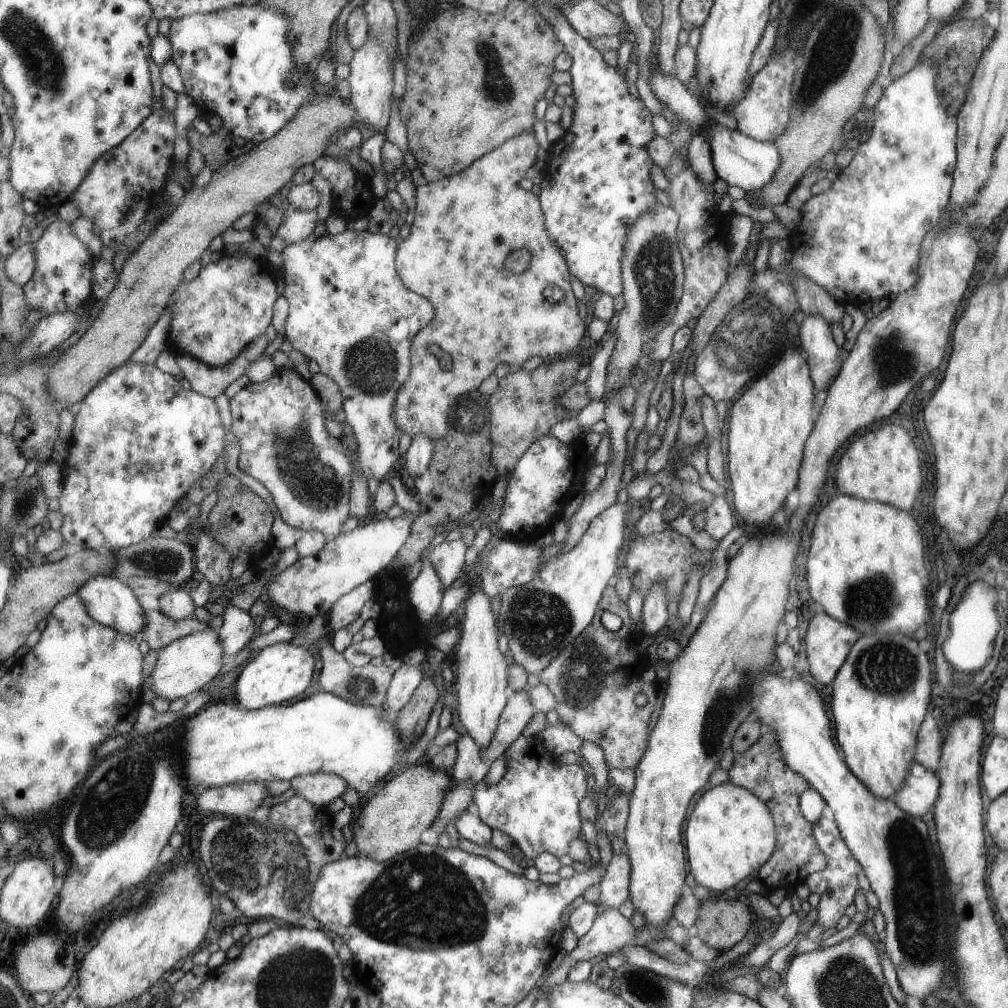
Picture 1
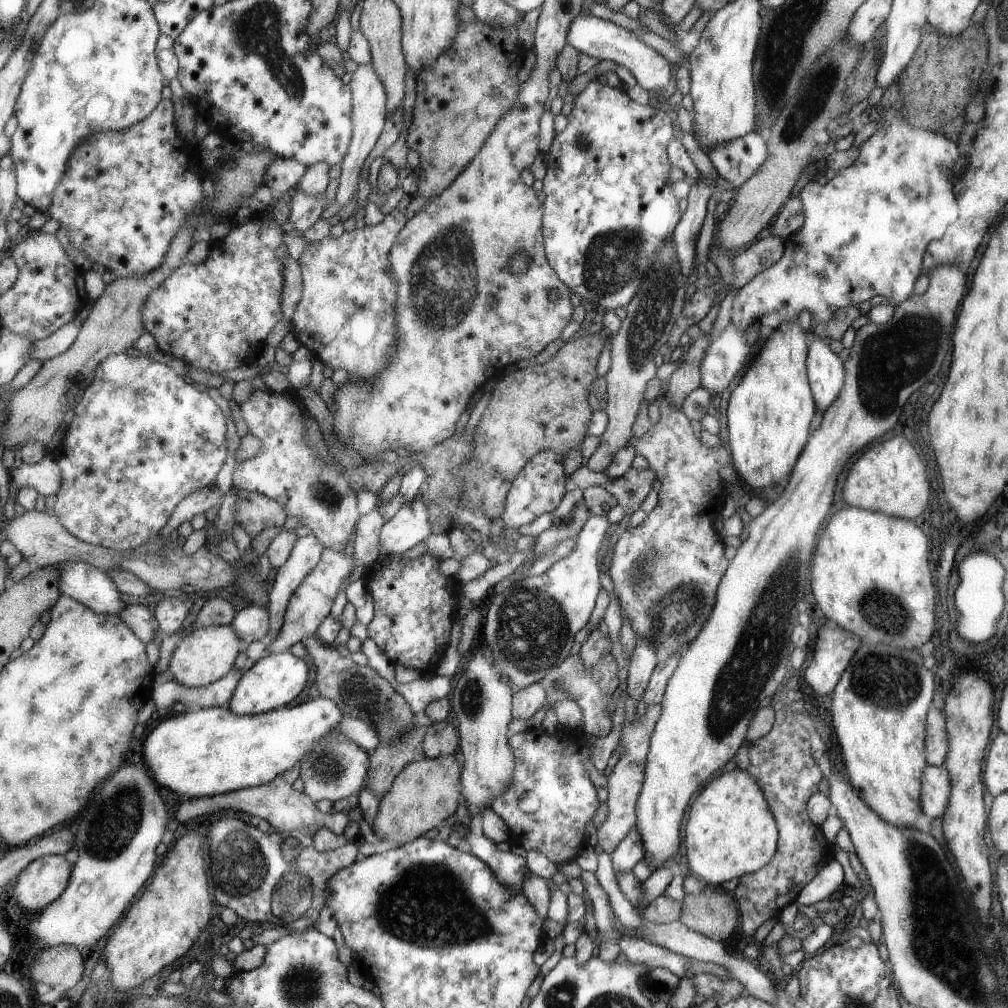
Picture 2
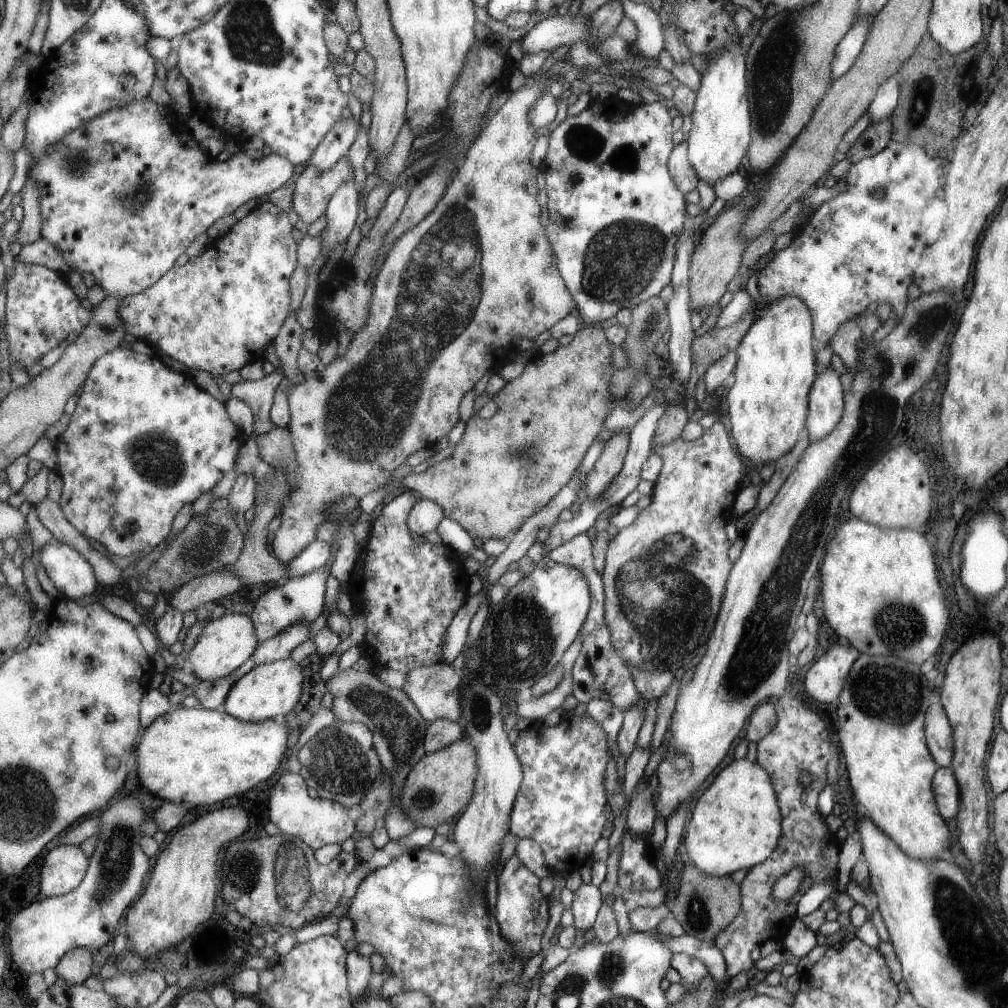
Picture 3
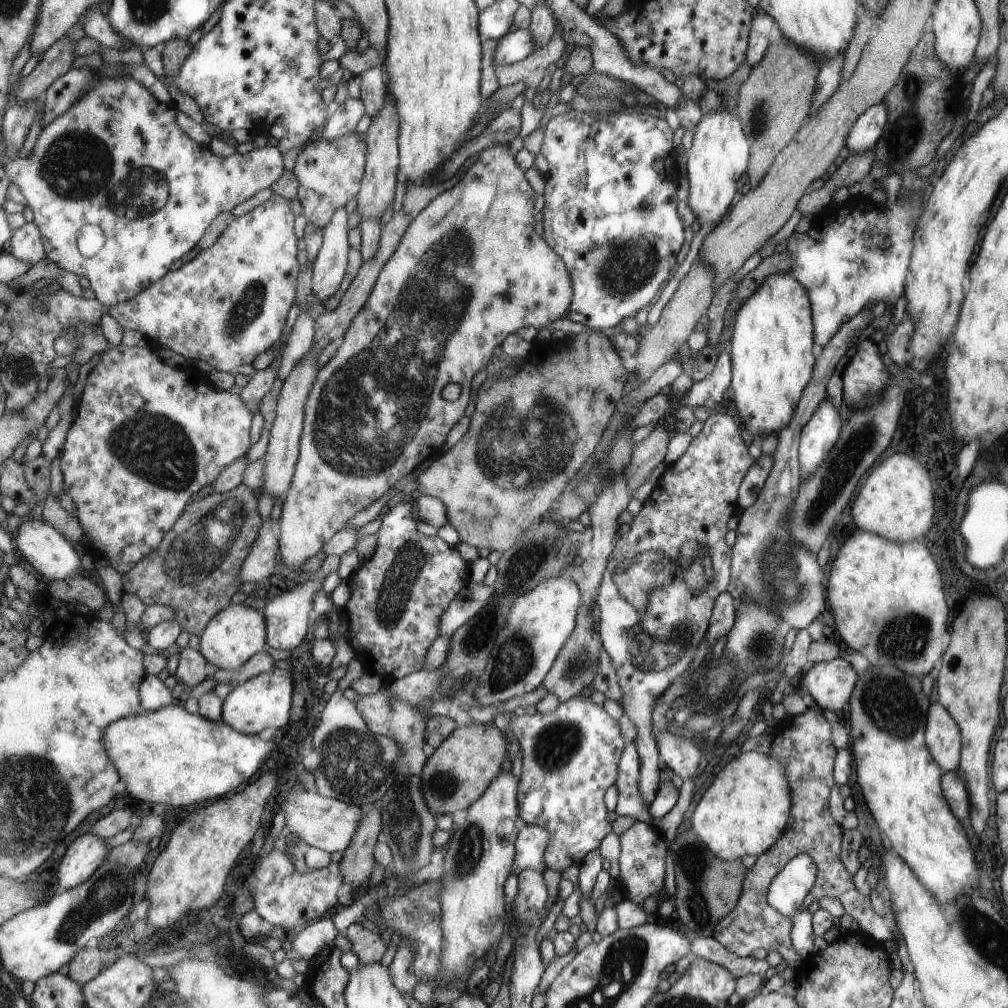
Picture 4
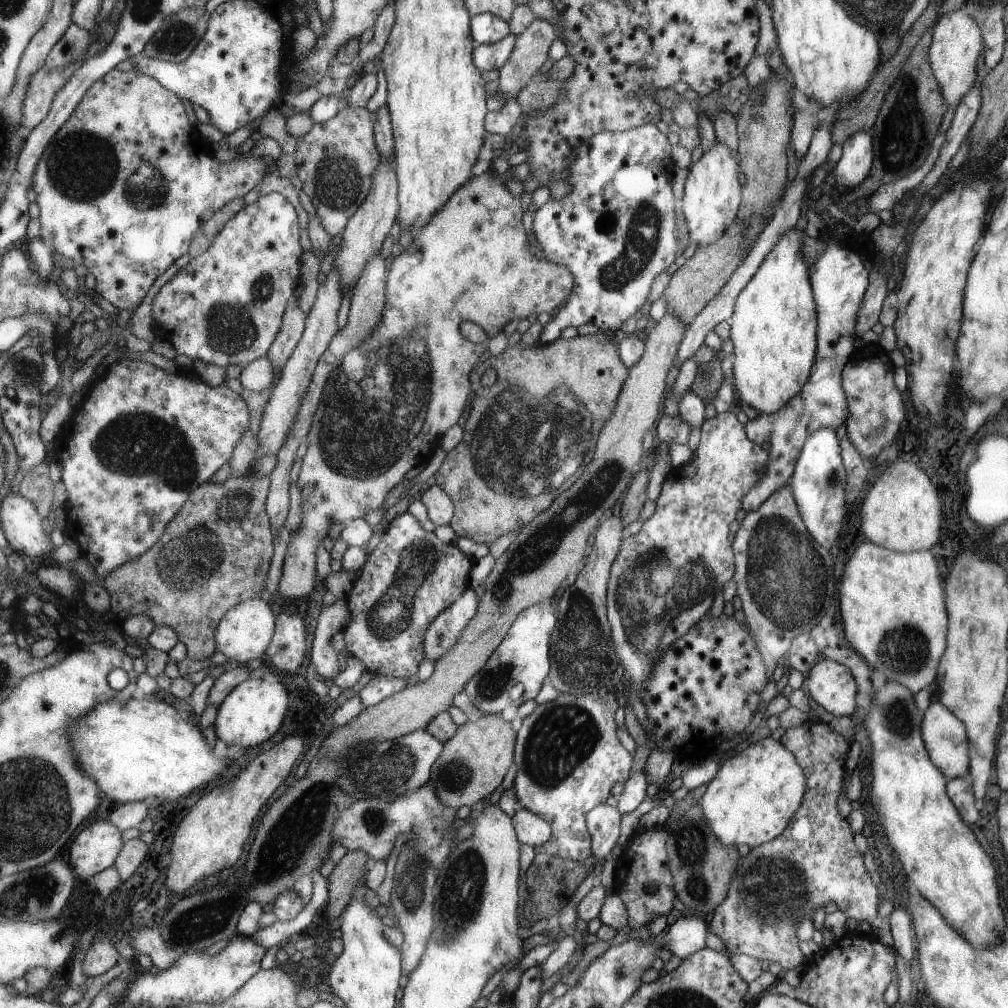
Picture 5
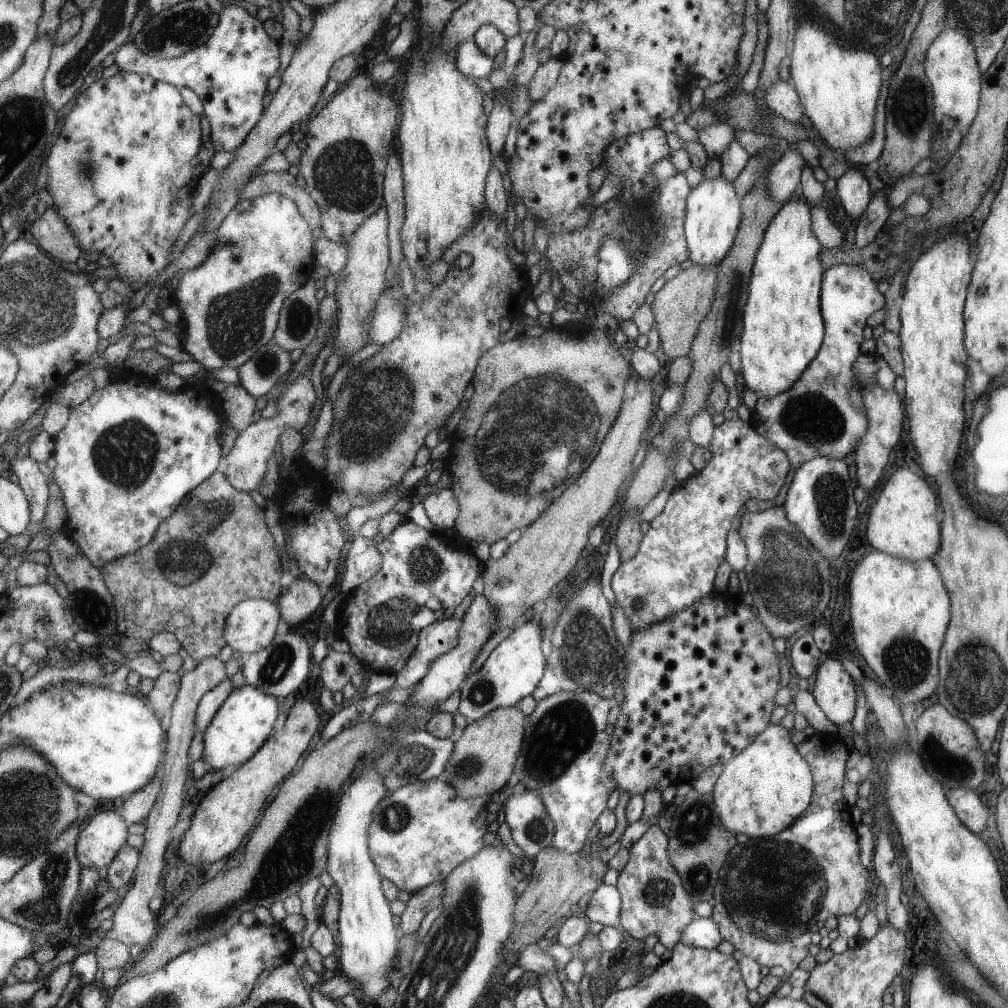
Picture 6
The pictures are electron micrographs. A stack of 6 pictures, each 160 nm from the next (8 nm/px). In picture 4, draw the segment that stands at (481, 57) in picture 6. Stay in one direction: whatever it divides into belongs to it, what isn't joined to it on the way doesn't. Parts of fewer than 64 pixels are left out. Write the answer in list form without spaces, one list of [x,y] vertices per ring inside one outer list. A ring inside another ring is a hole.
[[[517,29],[497,40],[493,50],[493,65],[514,64],[529,56],[535,50],[535,42],[528,29]]]

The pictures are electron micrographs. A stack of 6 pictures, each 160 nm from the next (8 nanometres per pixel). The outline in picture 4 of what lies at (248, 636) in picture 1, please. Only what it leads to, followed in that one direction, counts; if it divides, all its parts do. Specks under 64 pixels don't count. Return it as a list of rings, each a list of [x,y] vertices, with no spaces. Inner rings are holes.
[[[329,555],[323,566],[317,571],[316,575],[303,584],[295,585],[295,588],[289,590],[279,596],[273,598],[264,609],[266,618],[268,644],[277,650],[297,649],[298,646],[303,644],[303,640],[307,638],[309,627],[313,624],[313,598],[317,594],[317,590],[324,585],[326,576],[333,572],[333,569],[340,568],[342,558],[339,555]]]

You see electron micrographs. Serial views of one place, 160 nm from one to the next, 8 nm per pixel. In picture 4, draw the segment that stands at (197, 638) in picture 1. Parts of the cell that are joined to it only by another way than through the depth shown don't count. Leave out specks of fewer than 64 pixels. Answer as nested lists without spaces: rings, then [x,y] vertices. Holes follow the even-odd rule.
[[[245,603],[229,605],[207,625],[200,638],[199,649],[208,662],[219,669],[238,669],[268,644],[267,625],[264,612],[259,612]]]

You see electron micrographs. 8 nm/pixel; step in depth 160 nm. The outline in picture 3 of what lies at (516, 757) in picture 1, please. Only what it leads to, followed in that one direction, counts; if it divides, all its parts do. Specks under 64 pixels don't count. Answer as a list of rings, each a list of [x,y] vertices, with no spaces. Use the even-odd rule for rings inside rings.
[[[586,713],[573,715],[572,718],[563,715],[554,726],[543,725],[540,720],[534,720],[530,726],[517,734],[515,754],[522,762],[522,788],[514,800],[510,812],[510,829],[513,838],[528,838],[535,841],[541,848],[550,872],[555,877],[566,876],[578,871],[589,860],[593,844],[599,840],[599,832],[605,824],[603,806],[607,802],[603,792],[603,770],[609,760],[609,746],[601,725]]]

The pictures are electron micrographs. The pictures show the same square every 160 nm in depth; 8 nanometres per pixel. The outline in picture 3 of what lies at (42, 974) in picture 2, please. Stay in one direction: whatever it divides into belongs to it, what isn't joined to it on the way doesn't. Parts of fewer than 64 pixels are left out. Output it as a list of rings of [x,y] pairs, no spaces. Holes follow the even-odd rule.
[[[77,947],[71,949],[69,953],[60,959],[55,968],[57,978],[67,981],[69,984],[82,985],[87,982],[87,978],[93,970],[92,949]]]

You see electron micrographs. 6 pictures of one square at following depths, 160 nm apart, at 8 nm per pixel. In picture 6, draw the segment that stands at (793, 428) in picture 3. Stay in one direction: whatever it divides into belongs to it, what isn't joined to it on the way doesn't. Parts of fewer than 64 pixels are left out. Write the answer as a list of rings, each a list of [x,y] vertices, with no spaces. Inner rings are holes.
[[[799,191],[795,193],[795,195],[791,196],[782,204],[770,224],[766,226],[762,244],[759,245],[759,250],[755,257],[754,272],[751,273],[750,292],[747,293],[746,304],[742,312],[742,333],[740,334],[742,345],[739,349],[741,373],[739,376],[744,380],[745,388],[749,388],[755,392],[758,397],[774,397],[776,394],[789,389],[790,386],[798,380],[801,374],[805,372],[807,365],[814,360],[815,353],[822,343],[822,338],[825,336],[825,323],[823,322],[820,309],[820,284],[822,274],[825,272],[826,268],[824,268],[821,263],[821,250],[823,250],[823,248],[811,230],[810,208],[815,204],[809,204],[806,199],[800,195]]]

